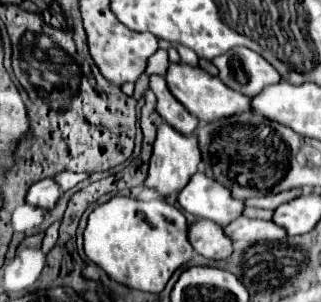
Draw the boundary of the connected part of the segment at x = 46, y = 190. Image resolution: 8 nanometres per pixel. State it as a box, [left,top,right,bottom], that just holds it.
[25,179,61,211]

